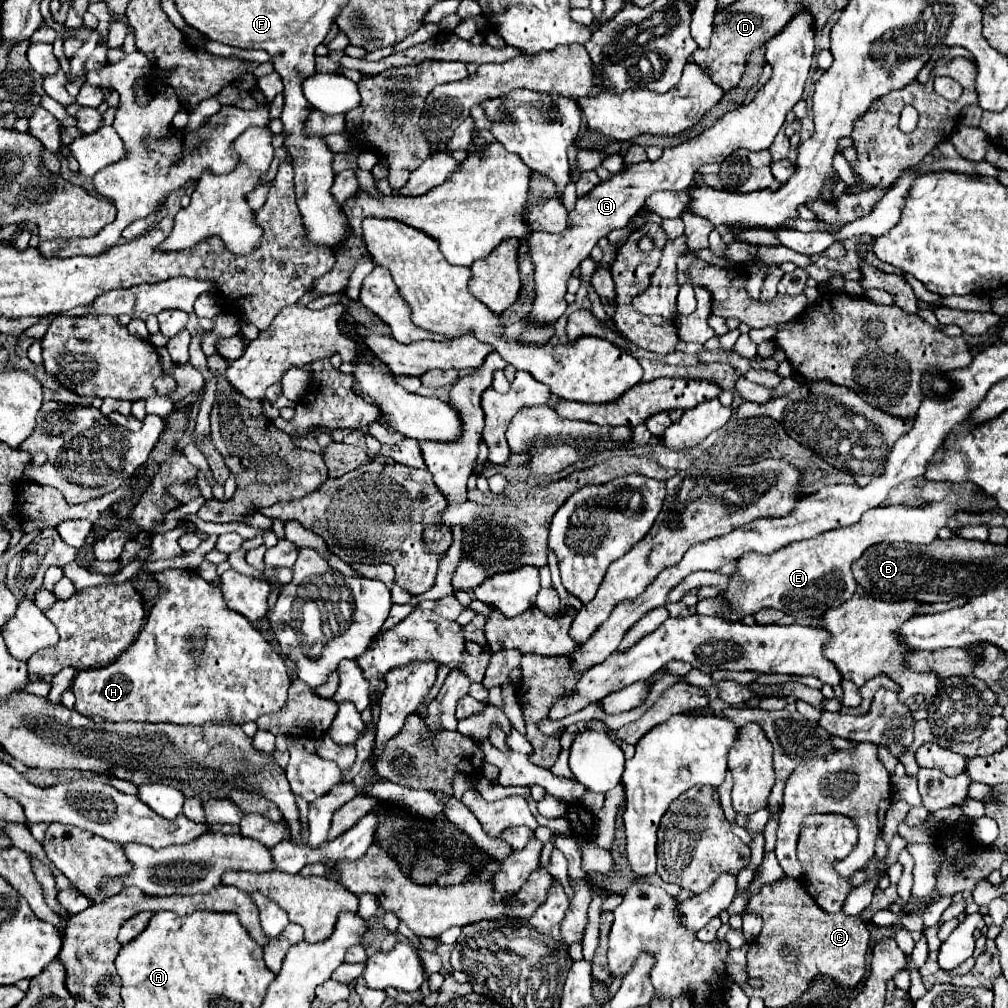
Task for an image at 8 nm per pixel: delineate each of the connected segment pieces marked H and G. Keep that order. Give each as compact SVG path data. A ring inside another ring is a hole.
M163 570L163 572L155 574L155 578L157 578L157 582L167 586L167 594L153 604L153 608L149 612L149 618L147 618L143 630L139 632L137 640L113 664L103 666L103 668L89 668L89 670L77 672L77 676L73 678L73 684L71 684L71 690L75 694L75 698L77 698L75 710L79 714L87 716L87 718L103 716L109 722L135 720L135 722L153 722L153 724L169 722L169 724L199 724L201 726L201 724L207 724L207 722L221 724L221 722L227 722L227 720L231 720L233 724L243 724L243 722L249 722L249 720L257 720L257 716L261 716L261 714L277 712L279 708L283 708L283 704L287 702L287 690L289 690L289 684L291 684L291 678L287 674L287 666L285 666L283 656L273 650L273 646L263 638L263 634L259 630L255 630L251 626L251 622L245 616L241 616L235 610L229 610L227 604L223 604L223 596L221 596L219 588L209 584L209 582L205 582L195 570ZM157 638L167 638L167 644L159 646Z
M799 10L791 22L775 34L771 40L767 40L767 52L765 58L773 68L773 76L767 80L767 84L755 94L753 102L735 106L729 110L723 118L715 122L715 126L707 128L695 138L689 138L677 146L665 148L663 156L655 162L639 162L627 166L623 172L611 174L609 180L603 180L597 184L587 196L577 198L575 210L569 214L569 226L559 232L531 232L525 242L529 244L529 258L535 266L535 302L533 310L521 318L517 324L509 326L503 334L503 340L515 342L519 340L521 332L525 328L545 328L553 326L565 312L565 292L567 292L567 280L571 278L573 270L581 264L583 258L587 258L597 246L597 240L607 236L609 232L623 228L645 204L645 198L657 190L683 190L689 188L693 182L693 174L697 166L701 164L721 164L735 148L747 148L747 150L765 150L773 144L779 128L785 122L785 114L795 106L795 102L801 98L805 80L809 76L811 58L813 58L813 40L815 40L815 18L809 10Z

